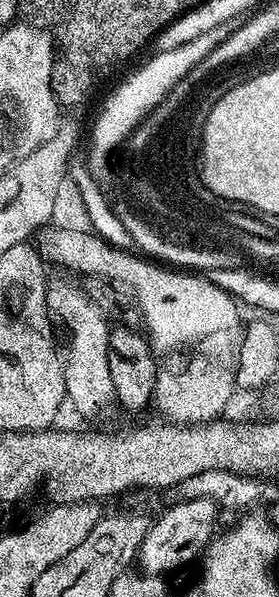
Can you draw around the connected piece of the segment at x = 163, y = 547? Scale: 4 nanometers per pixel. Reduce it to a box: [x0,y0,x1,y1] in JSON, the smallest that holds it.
[138,498,218,576]

